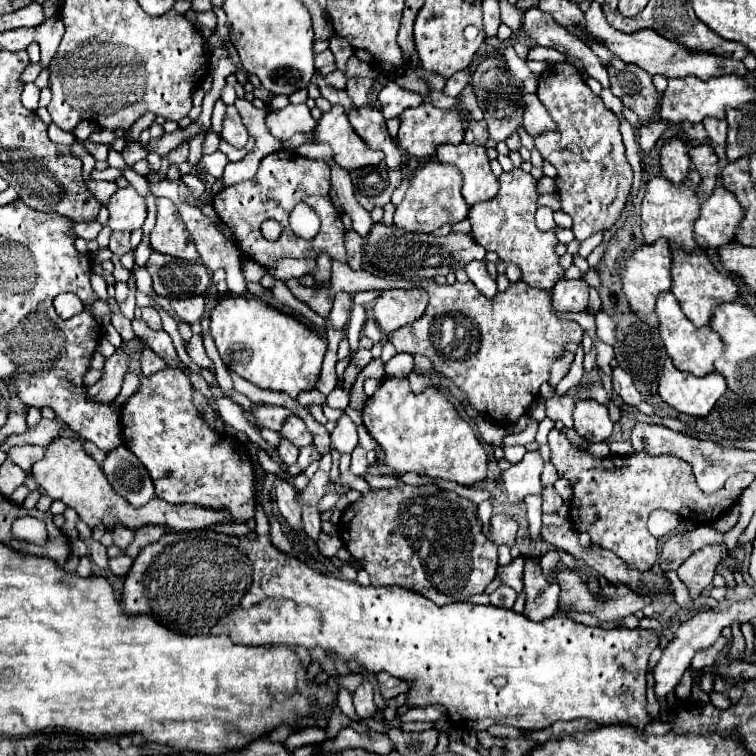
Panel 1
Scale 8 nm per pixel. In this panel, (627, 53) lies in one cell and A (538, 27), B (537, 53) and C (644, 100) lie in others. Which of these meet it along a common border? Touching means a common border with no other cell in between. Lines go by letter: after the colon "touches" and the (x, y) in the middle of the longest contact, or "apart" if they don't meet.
A: touches (578, 38)
B: apart
C: touches (622, 59)

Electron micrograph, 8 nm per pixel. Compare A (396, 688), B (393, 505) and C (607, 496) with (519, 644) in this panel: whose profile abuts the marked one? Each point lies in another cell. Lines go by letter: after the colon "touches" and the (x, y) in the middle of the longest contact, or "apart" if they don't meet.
A: touches (396, 677)
B: touches (418, 593)
C: apart

